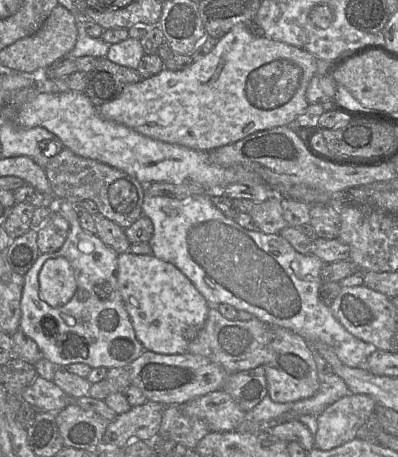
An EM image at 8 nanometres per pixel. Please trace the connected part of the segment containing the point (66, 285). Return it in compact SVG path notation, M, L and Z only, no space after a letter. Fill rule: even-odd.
M66 258L48 259L39 273L39 296L52 307L68 303L76 292L73 269Z

